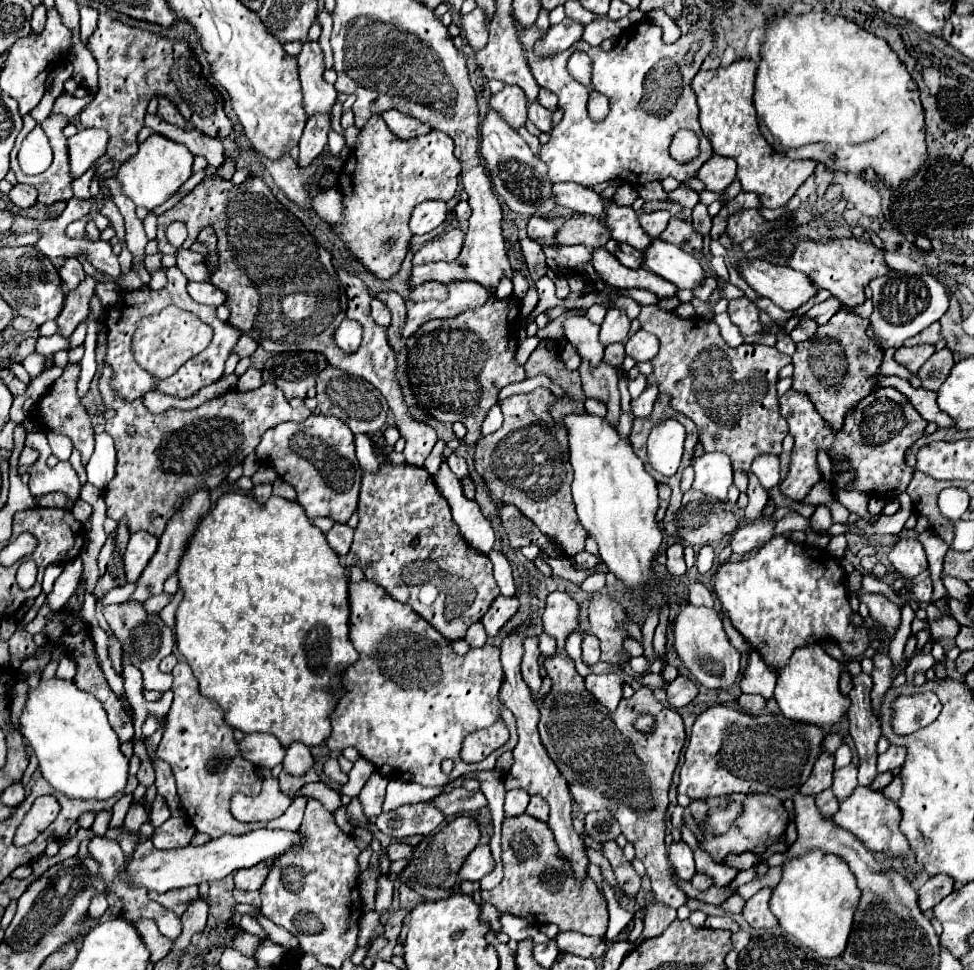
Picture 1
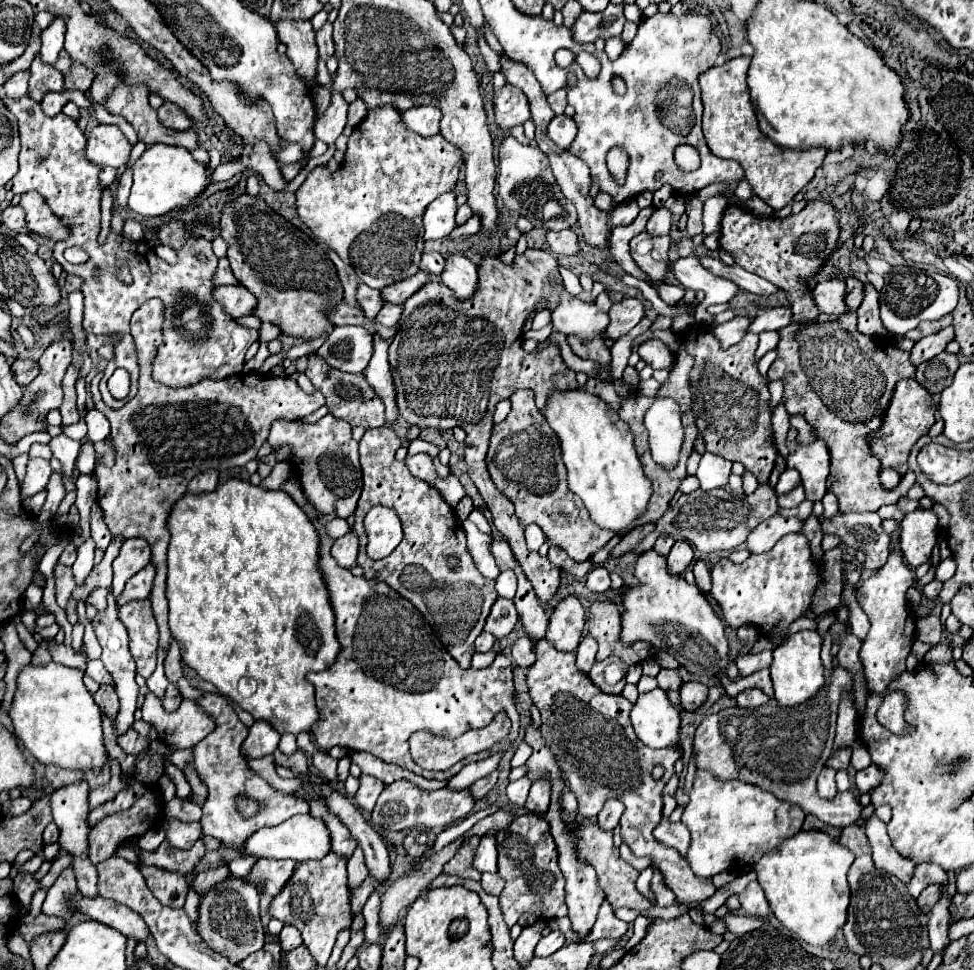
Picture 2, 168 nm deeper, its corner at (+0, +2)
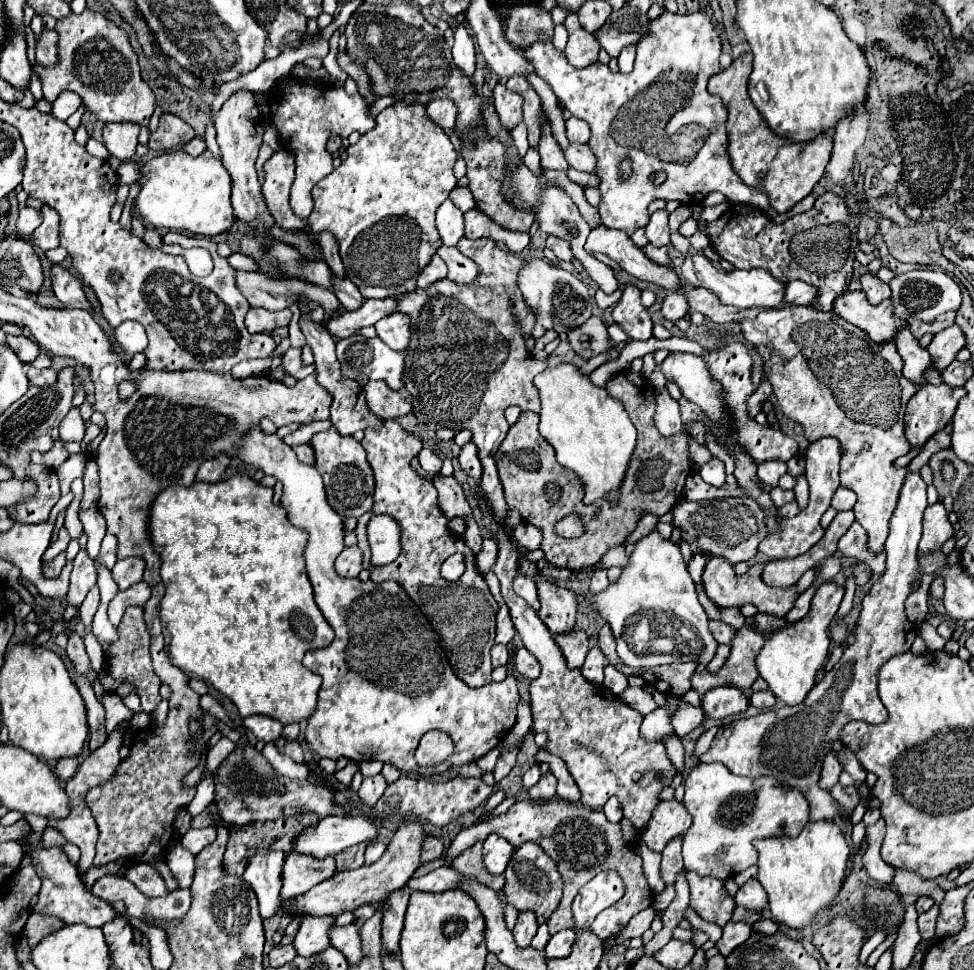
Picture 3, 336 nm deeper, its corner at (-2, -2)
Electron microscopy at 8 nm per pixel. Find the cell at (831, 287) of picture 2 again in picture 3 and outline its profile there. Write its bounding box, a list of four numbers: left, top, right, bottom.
[834,292,908,344]

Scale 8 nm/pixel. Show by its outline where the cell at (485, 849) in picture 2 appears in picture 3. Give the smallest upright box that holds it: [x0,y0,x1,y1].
[484,834,516,874]

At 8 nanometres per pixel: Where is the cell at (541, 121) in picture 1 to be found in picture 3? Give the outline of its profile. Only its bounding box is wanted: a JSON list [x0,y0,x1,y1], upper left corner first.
[564,144,596,174]

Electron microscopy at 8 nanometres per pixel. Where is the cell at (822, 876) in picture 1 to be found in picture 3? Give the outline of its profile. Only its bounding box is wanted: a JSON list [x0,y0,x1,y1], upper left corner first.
[756,820,850,930]

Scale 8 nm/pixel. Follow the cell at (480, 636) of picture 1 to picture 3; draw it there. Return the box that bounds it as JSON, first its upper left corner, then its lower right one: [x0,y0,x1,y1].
[492,644,508,666]

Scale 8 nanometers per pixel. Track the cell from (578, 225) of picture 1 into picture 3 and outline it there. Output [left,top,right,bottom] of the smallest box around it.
[546,236,572,262]

